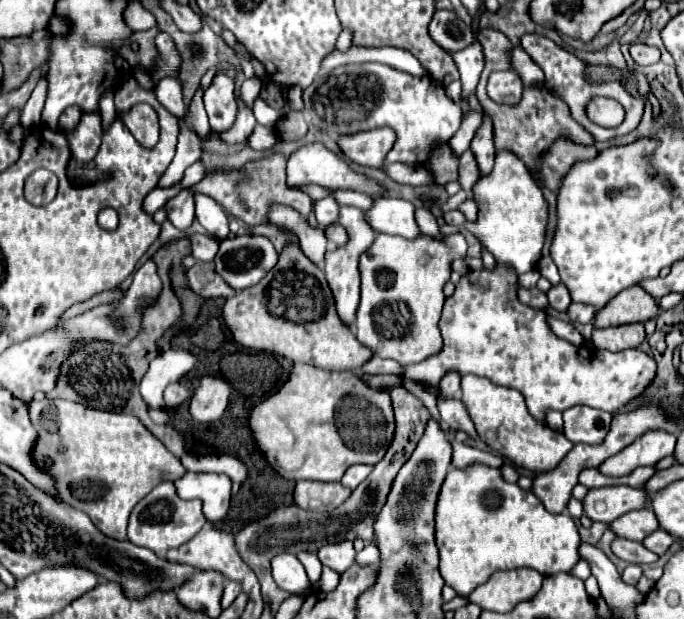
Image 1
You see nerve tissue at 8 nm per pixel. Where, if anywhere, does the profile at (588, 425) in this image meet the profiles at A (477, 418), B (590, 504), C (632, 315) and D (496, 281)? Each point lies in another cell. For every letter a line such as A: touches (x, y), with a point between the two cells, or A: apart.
A: touches (568, 438)
B: apart
C: apart
D: touches (588, 406)

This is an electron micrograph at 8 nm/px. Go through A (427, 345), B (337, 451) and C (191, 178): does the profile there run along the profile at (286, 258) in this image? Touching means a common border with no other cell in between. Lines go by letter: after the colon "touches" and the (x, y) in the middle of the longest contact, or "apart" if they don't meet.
A: touches (362, 343)
B: touches (321, 368)
C: apart

